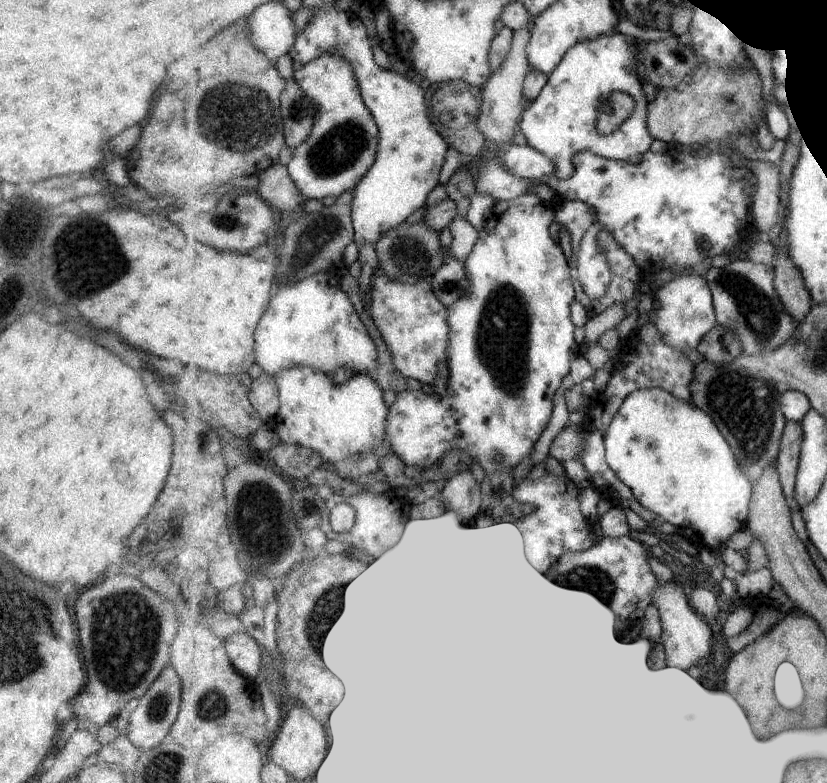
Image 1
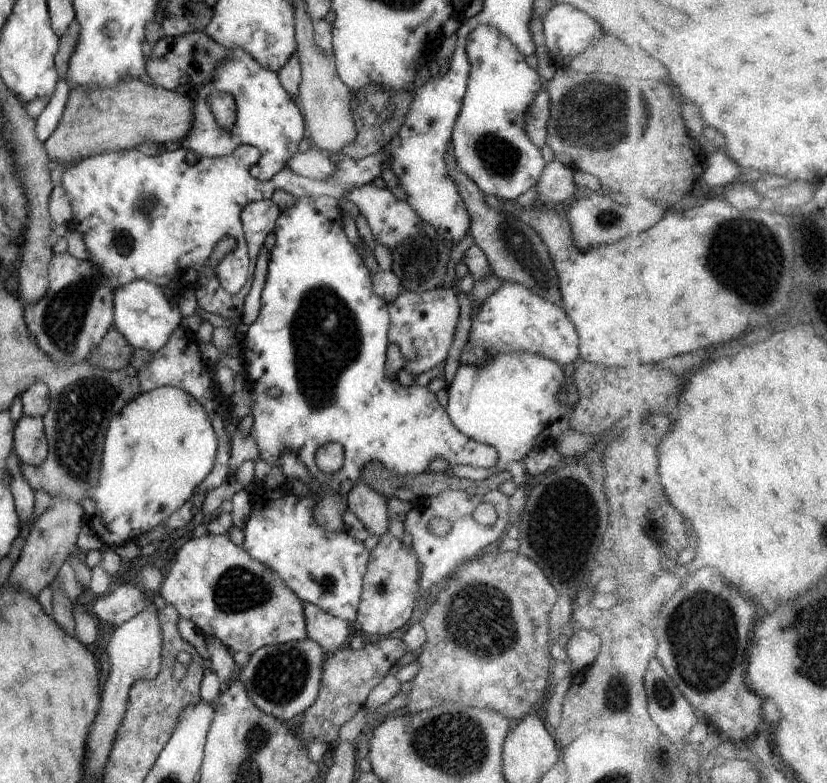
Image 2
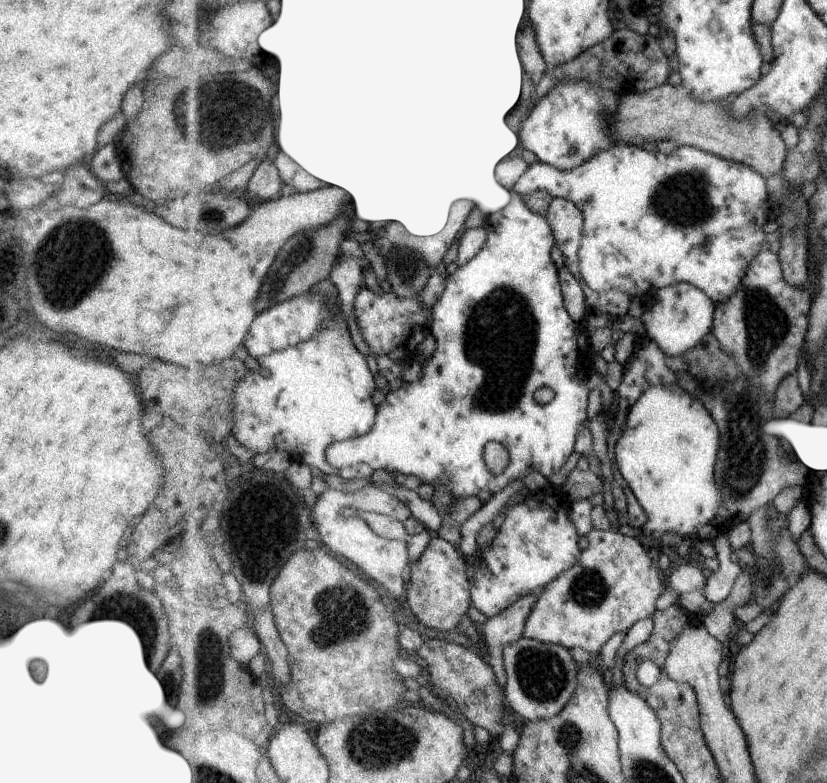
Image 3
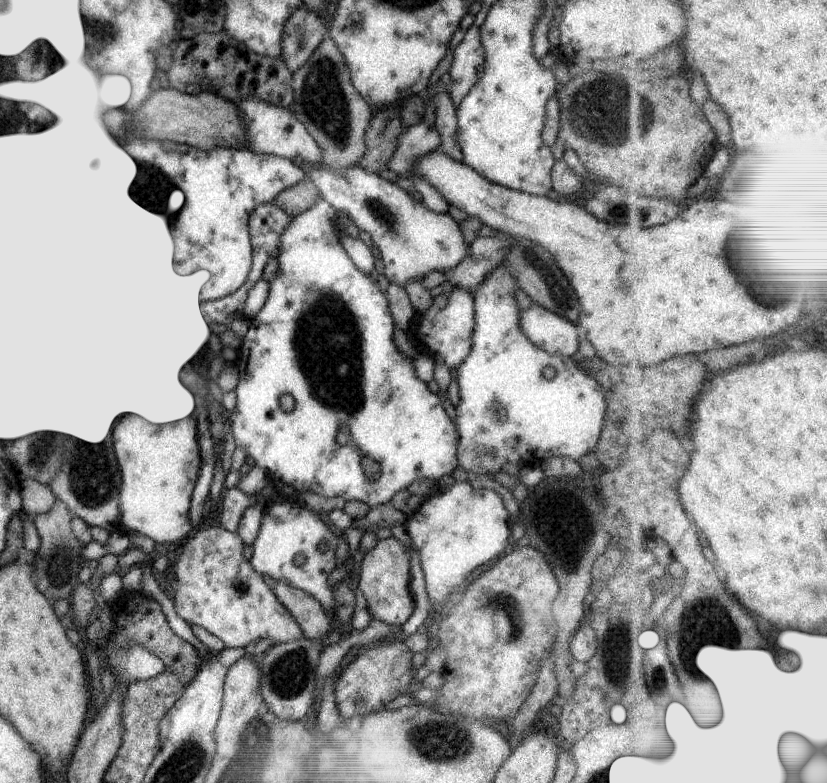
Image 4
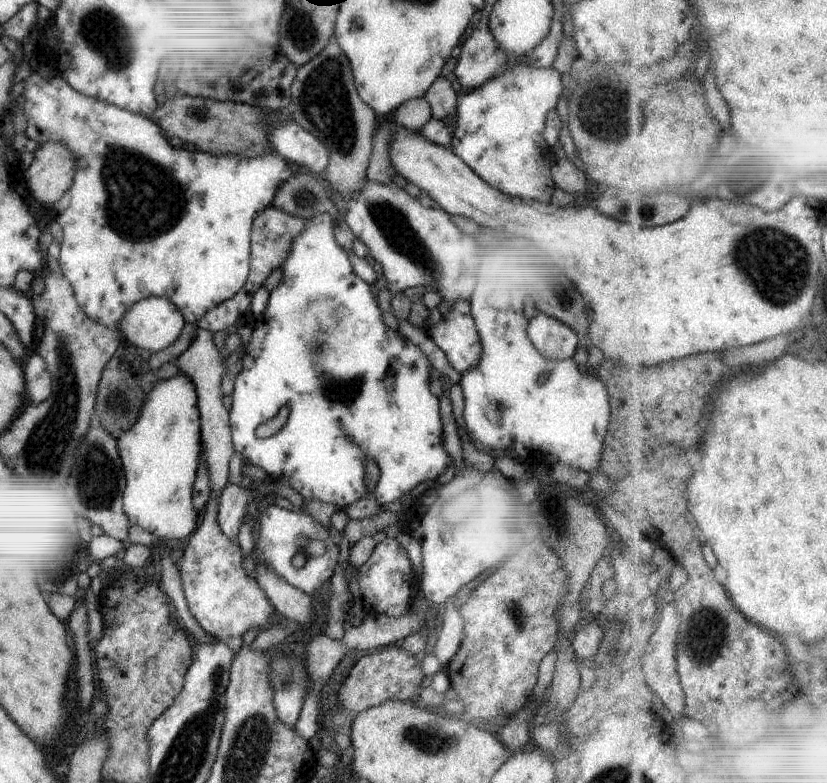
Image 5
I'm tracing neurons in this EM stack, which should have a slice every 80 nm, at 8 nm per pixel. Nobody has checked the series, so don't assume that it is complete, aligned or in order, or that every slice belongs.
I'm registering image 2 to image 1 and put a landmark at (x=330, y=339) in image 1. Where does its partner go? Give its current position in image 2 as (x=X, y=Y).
(x=496, y=339)

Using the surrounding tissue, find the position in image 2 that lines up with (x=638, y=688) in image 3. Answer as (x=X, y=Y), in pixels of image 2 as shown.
(x=188, y=688)

